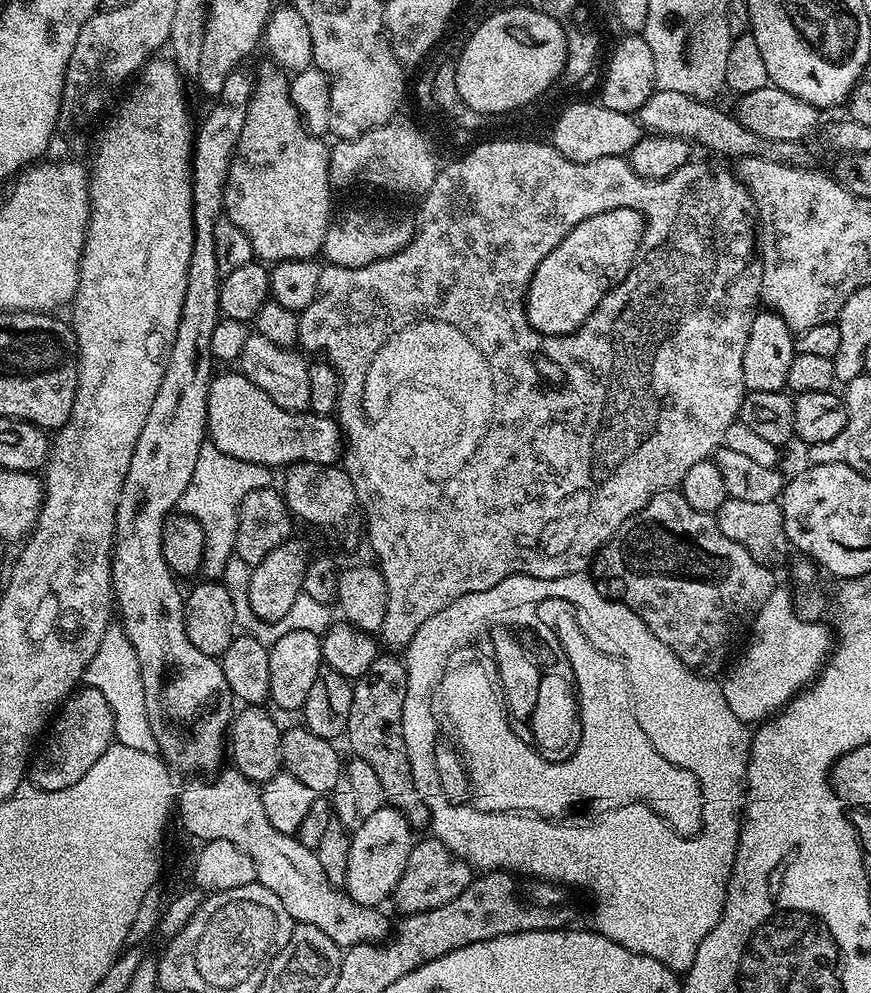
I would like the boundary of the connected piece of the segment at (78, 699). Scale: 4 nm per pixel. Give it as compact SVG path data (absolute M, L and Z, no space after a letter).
M81 687L61 705L43 740L42 746L39 745L31 755L26 770L31 787L40 792L68 789L90 770L98 758L104 756L105 750L113 743L113 711L98 690Z

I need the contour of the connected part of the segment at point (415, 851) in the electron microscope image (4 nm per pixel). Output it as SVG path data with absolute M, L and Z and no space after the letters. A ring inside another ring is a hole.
M437 838L430 840L417 839L410 850L410 858L406 862L406 870L398 882L394 893L396 908L400 914L409 912L425 912L438 906L446 906L446 902L454 902L470 886L474 879L474 869L465 860L457 860L452 851Z

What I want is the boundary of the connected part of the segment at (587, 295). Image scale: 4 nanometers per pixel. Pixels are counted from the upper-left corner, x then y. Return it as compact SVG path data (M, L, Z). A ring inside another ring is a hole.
M620 207L587 216L539 263L525 291L528 324L544 336L572 335L602 298L624 280L639 255L644 237L640 212Z

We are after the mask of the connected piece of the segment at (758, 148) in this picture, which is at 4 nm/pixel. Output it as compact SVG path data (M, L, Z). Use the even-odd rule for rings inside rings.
M657 89L650 98L643 103L636 118L643 129L651 133L664 136L682 137L685 140L702 145L718 154L730 156L733 160L746 157L763 158L766 161L779 164L807 167L810 163L810 154L803 141L783 141L778 138L765 138L742 126L740 120L714 107L709 101L694 99L692 96L681 94L676 90Z

